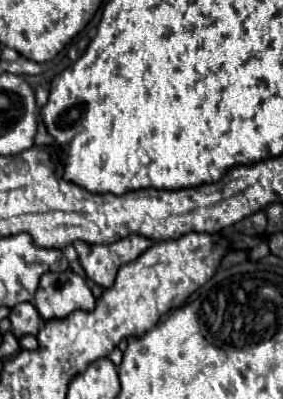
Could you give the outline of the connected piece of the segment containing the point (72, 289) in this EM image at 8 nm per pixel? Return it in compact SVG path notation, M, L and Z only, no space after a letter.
M74 271L44 273L32 301L44 321L66 319L76 309L94 311L96 299L86 281Z

